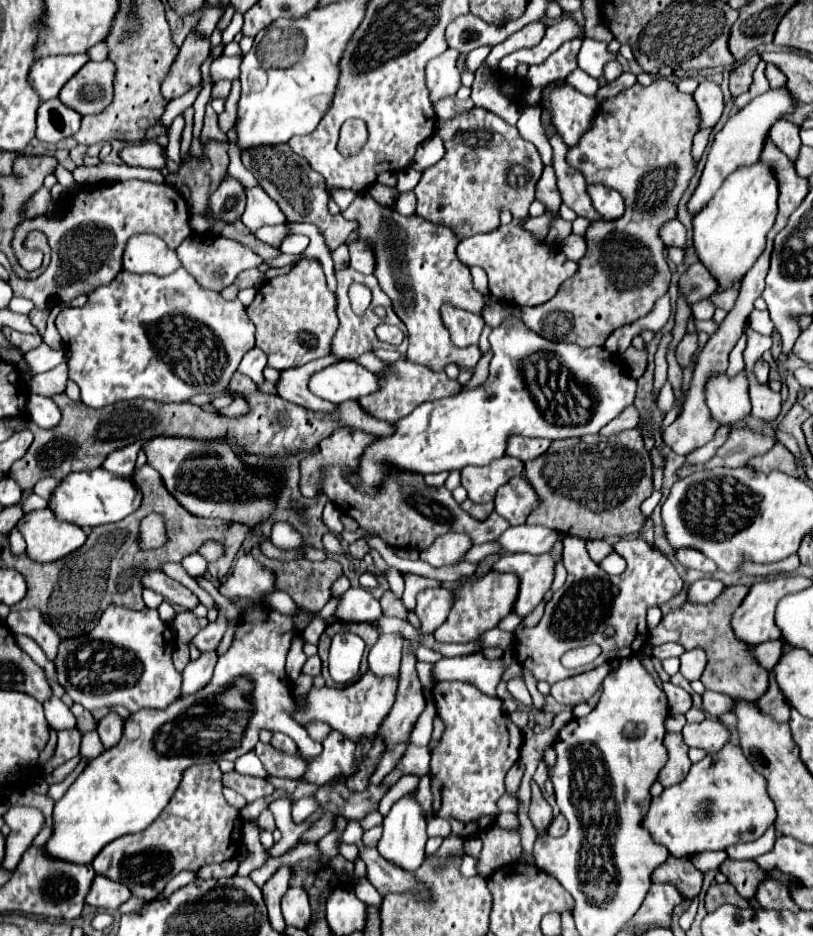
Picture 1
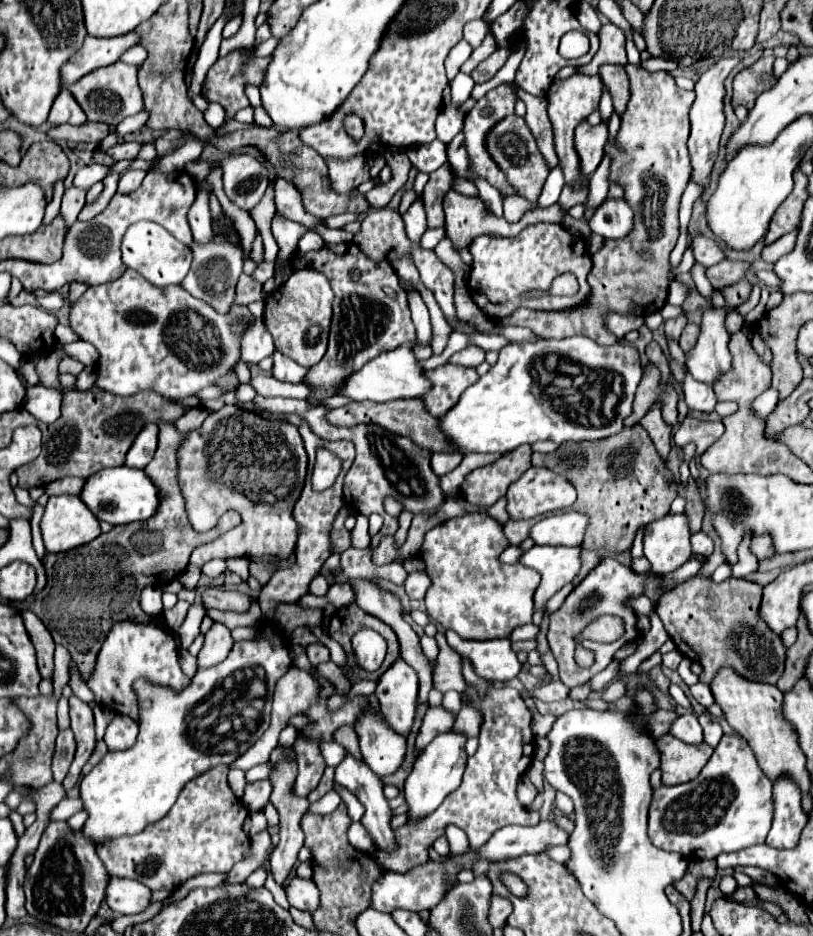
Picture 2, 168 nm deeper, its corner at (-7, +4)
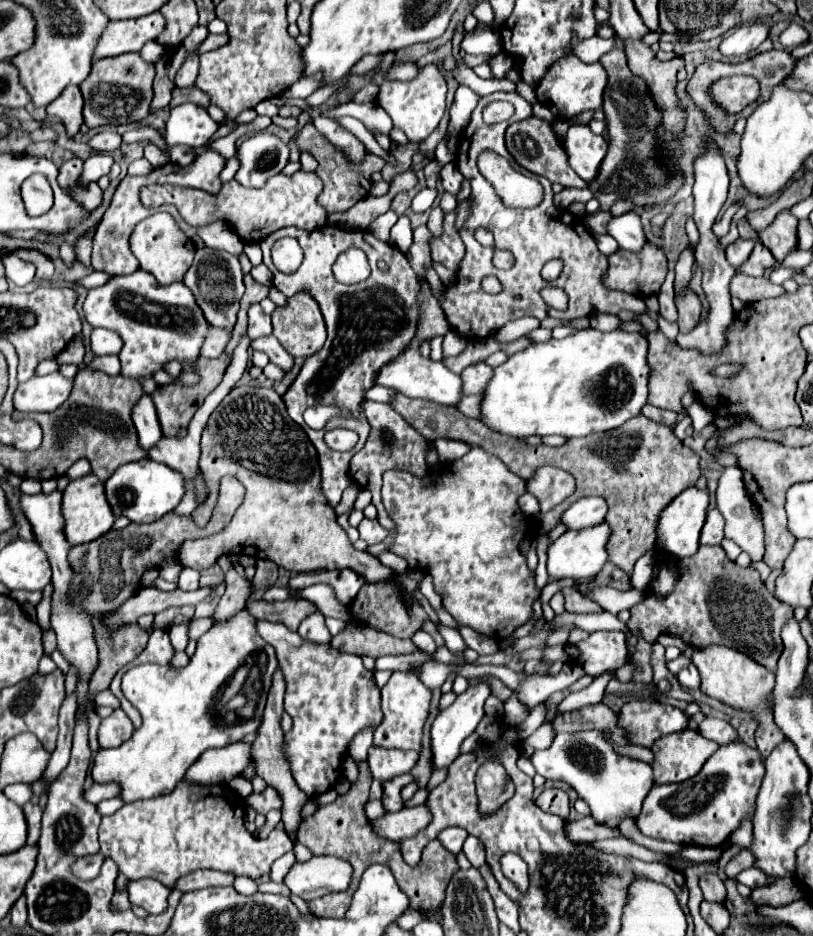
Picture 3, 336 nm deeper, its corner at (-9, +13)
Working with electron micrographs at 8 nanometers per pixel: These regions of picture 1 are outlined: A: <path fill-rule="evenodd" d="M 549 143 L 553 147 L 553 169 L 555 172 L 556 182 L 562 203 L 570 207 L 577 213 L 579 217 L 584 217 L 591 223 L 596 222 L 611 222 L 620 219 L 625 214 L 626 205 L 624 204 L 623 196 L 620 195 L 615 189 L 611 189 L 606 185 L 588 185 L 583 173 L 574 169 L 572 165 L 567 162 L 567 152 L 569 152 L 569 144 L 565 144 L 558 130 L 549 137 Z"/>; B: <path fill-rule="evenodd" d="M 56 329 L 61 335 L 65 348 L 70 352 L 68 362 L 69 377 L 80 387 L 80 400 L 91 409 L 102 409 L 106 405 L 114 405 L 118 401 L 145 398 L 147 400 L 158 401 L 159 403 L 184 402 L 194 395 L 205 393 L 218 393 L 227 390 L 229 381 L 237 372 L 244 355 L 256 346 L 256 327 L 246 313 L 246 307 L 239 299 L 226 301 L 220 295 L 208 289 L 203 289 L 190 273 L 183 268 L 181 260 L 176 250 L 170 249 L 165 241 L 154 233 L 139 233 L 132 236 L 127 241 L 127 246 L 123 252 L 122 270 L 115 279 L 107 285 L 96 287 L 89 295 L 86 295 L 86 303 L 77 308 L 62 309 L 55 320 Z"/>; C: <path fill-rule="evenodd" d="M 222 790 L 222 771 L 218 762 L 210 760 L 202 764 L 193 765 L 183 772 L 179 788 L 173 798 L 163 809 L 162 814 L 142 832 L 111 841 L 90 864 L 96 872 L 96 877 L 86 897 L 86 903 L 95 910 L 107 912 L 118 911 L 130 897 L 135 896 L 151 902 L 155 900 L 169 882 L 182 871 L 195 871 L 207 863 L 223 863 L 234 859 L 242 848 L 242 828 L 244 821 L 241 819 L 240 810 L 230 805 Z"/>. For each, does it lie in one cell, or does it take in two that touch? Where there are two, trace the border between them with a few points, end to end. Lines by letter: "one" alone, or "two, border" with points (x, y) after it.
A: two, border (588, 185), (586, 187), (587, 195), (601, 220)
B: two, border (181, 266), (164, 276), (150, 273), (139, 274), (122, 270)
C: two, border (96, 874), (100, 873), (112, 880), (122, 882), (132, 895)

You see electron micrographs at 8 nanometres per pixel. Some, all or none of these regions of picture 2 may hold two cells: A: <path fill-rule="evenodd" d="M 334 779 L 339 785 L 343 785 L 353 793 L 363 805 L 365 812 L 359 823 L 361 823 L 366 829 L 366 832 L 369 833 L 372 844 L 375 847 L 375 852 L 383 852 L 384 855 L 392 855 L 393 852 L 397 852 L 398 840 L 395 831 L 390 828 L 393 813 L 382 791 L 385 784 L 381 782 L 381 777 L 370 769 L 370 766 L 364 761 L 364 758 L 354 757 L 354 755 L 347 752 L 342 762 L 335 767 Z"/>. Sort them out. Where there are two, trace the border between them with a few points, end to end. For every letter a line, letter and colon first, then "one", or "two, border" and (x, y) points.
A: one

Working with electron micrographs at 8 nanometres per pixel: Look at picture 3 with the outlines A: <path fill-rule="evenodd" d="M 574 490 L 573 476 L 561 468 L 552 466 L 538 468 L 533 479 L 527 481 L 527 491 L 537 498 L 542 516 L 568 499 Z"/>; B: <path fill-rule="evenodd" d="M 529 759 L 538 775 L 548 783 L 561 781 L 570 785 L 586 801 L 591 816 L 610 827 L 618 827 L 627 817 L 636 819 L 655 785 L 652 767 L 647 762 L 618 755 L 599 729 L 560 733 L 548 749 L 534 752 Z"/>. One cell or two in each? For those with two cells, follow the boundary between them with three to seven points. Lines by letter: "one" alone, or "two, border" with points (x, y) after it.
A: one
B: one

